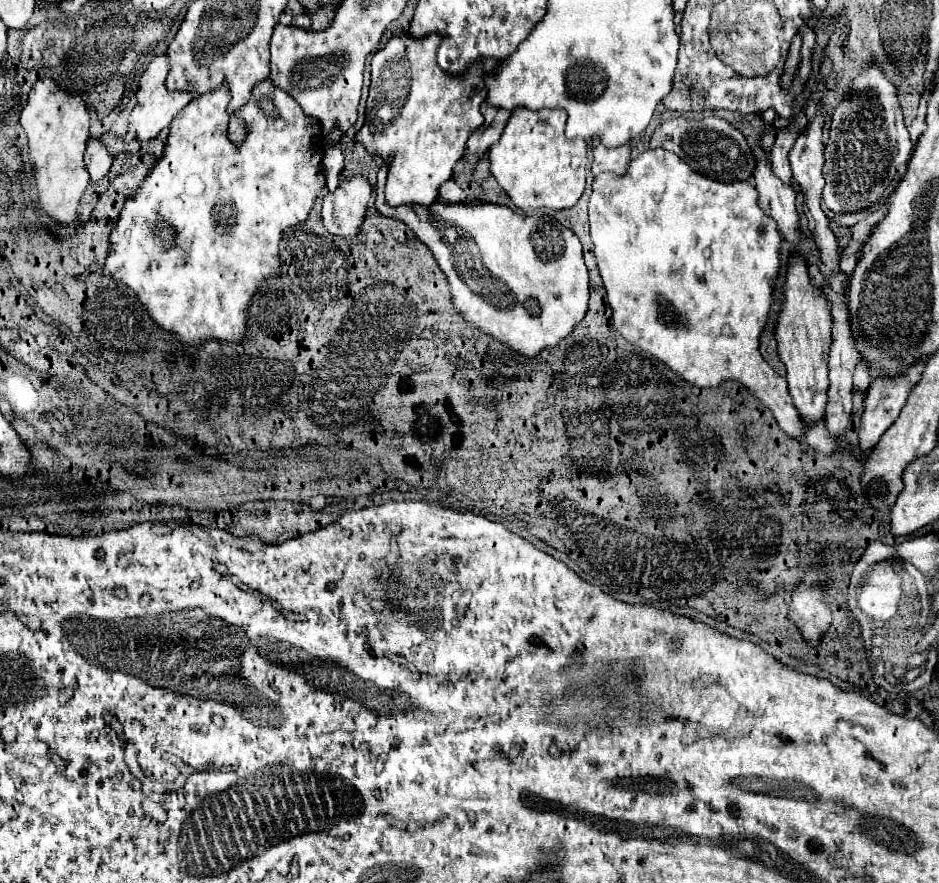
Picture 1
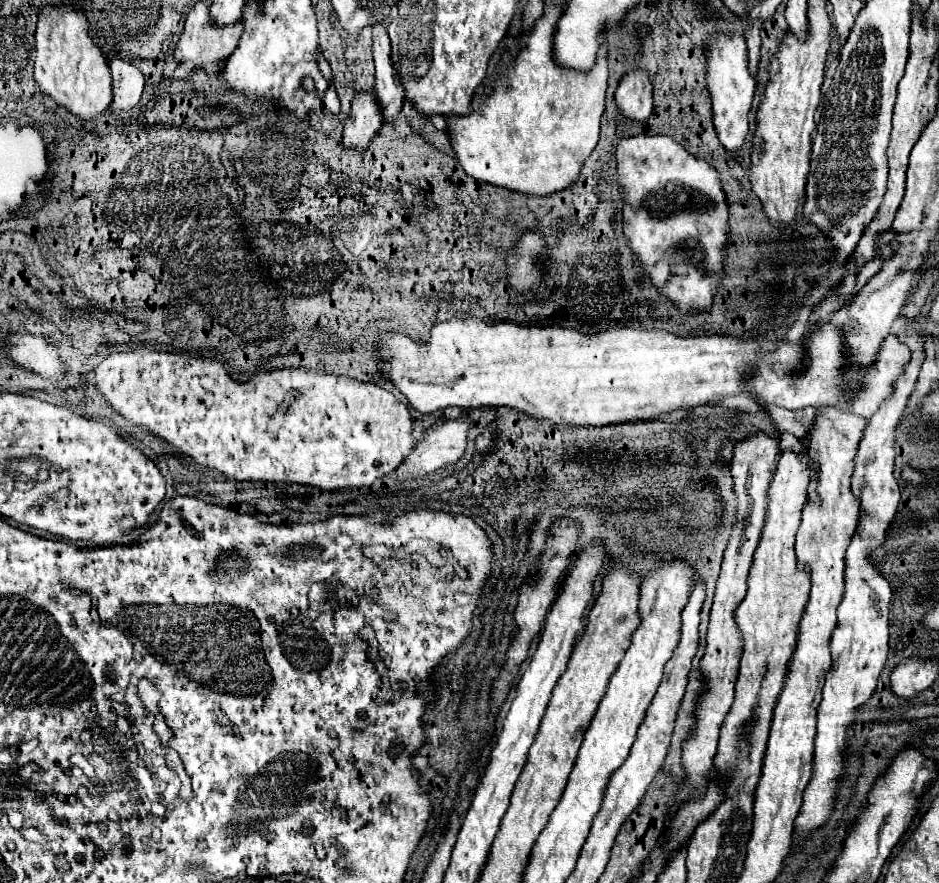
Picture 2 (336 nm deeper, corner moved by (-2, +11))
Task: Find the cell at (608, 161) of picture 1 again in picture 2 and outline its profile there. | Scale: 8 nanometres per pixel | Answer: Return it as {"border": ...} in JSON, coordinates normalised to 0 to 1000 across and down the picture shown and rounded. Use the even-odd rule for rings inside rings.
{"border":[[[678,77],[663,86],[655,104],[659,129],[674,138],[687,138],[695,127],[695,97],[691,86]]]}

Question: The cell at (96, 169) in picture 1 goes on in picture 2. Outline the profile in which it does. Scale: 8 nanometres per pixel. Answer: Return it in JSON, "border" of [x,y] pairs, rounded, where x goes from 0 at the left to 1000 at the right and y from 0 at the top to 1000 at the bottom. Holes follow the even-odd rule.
{"border":[[[120,68],[118,86],[120,86],[120,118],[118,125],[140,125],[148,118],[152,104],[152,84],[133,68]]]}

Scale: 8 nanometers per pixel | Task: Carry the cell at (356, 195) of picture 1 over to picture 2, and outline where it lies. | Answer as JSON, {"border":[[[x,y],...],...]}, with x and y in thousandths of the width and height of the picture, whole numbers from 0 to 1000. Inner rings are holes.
{"border":[[[380,106],[376,111],[374,129],[367,138],[365,163],[380,172],[389,172],[408,140],[404,120],[397,106]]]}

